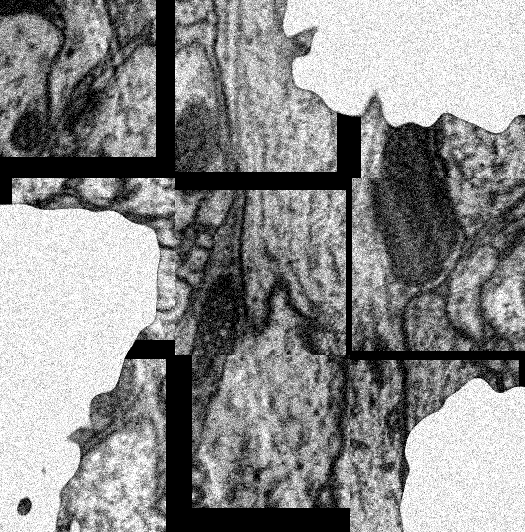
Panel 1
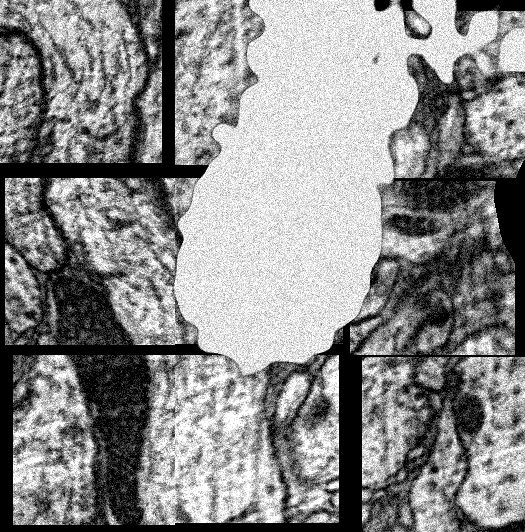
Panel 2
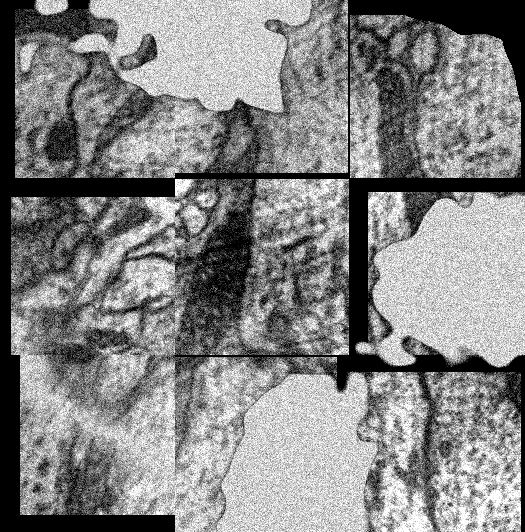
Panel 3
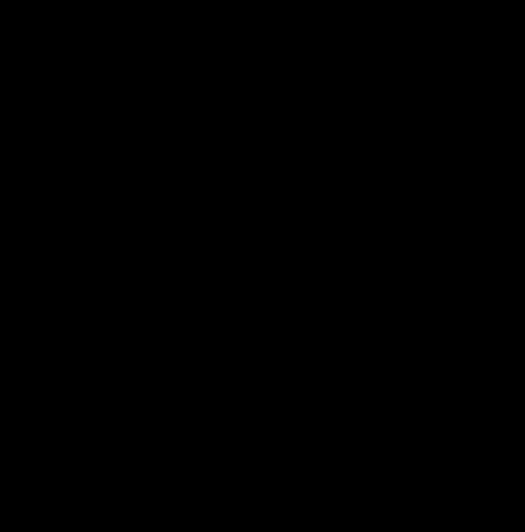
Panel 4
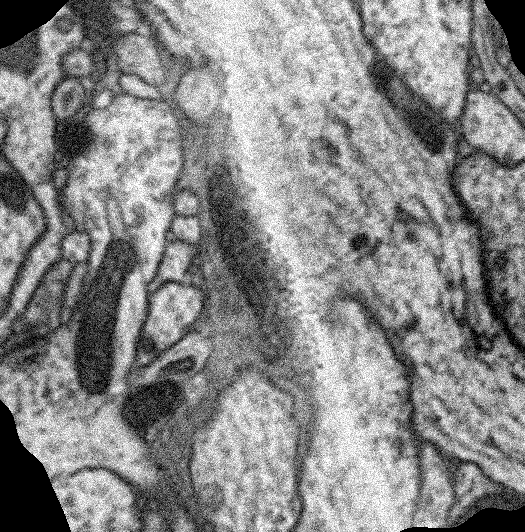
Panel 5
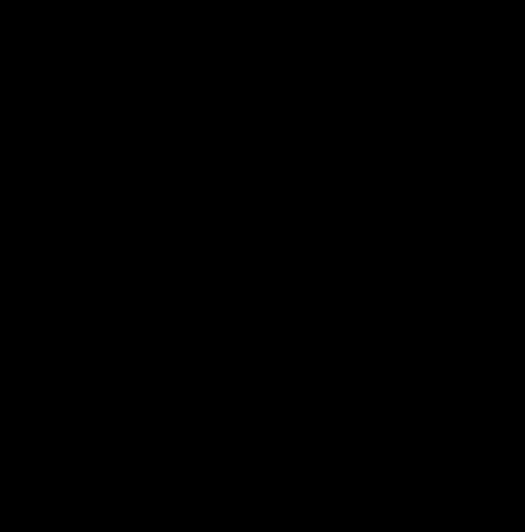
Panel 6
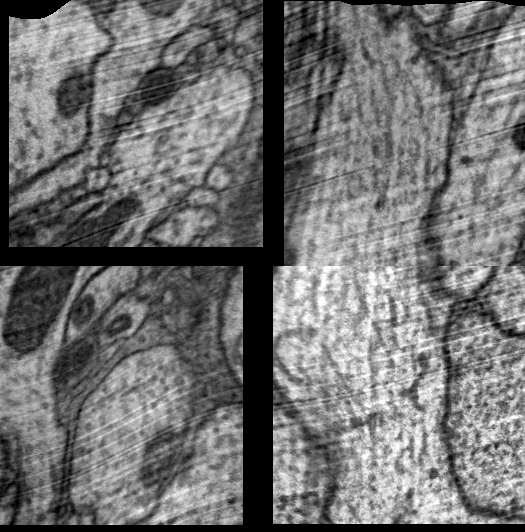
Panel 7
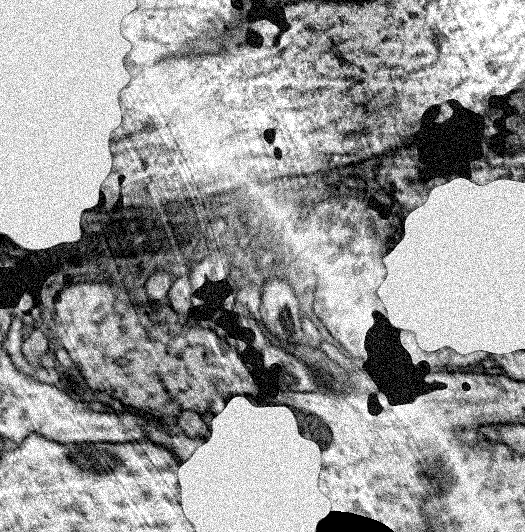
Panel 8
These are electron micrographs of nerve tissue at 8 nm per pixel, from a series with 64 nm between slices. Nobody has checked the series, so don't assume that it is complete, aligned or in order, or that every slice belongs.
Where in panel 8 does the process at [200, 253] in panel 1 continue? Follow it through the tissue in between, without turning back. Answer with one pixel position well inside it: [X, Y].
[180, 296]

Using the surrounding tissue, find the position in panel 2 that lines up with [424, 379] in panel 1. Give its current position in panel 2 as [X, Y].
[23, 197]

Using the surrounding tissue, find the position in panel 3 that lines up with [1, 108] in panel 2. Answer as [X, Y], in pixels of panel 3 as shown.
[468, 505]

